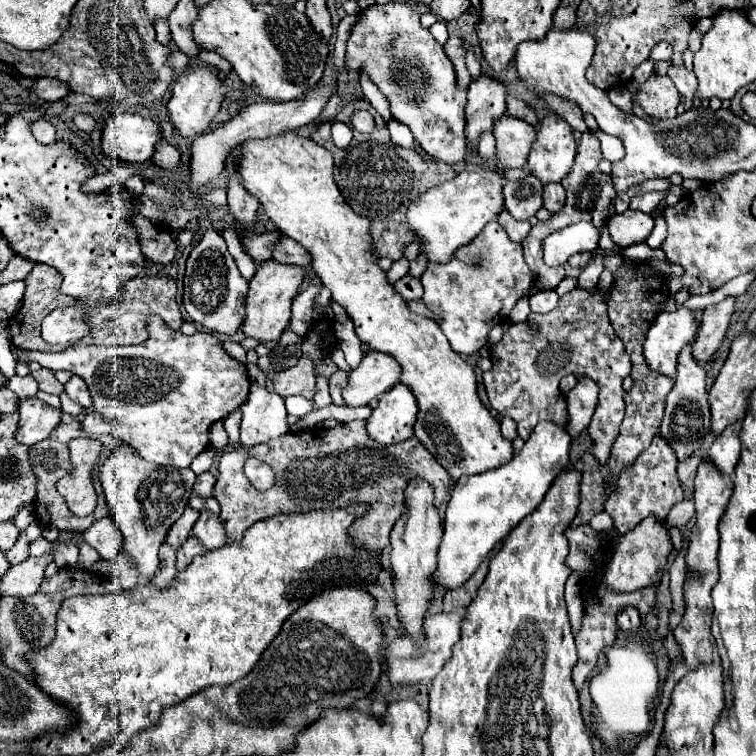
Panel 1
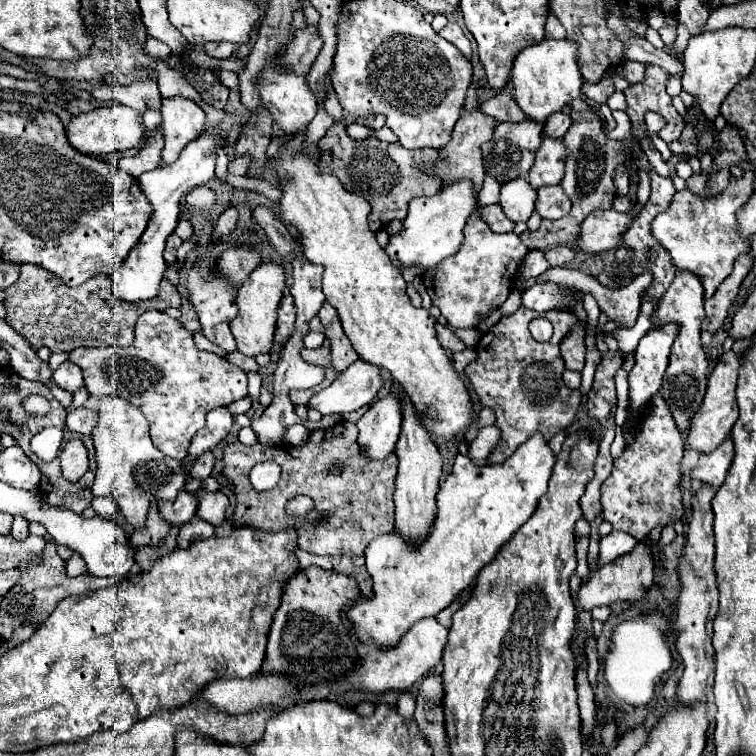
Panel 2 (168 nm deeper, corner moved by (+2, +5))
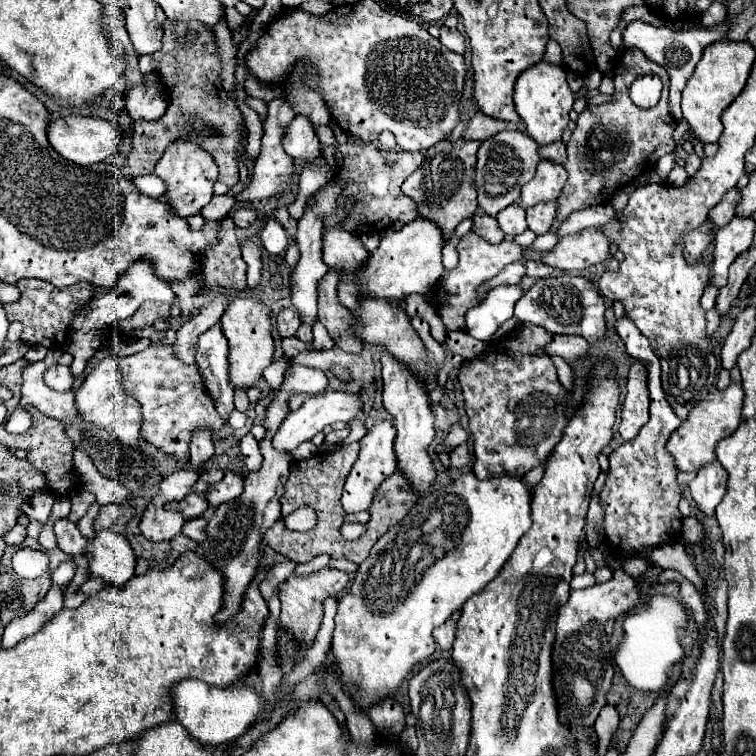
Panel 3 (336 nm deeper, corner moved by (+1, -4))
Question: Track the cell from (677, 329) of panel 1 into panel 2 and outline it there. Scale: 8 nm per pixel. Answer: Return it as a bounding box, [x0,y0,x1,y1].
[629,323,679,413]

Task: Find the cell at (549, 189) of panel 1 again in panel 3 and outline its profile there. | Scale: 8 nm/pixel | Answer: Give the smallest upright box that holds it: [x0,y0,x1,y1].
[526,200,558,234]

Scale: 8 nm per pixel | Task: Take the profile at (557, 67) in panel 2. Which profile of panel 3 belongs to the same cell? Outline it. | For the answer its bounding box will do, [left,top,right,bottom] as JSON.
[514,60,574,146]

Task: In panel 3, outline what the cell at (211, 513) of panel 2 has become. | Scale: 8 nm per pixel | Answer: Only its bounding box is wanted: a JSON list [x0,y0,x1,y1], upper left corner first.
[206,470,244,508]

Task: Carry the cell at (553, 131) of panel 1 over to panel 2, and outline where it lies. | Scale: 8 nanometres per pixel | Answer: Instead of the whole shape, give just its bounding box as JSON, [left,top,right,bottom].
[529,137,565,189]

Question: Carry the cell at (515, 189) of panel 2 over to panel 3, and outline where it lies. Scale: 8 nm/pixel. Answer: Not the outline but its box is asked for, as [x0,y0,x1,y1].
[496,202,528,236]

